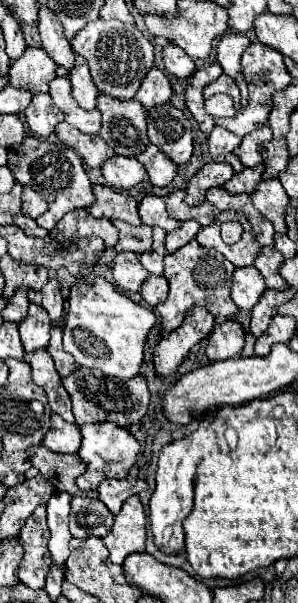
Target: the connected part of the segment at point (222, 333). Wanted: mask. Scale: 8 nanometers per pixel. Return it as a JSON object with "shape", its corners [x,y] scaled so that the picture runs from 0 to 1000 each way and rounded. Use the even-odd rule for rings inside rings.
{"shape":[[[765,529],[718,542],[705,552],[705,569],[691,575],[691,589],[705,599],[752,599],[805,589],[819,575],[819,546],[799,532]]]}

